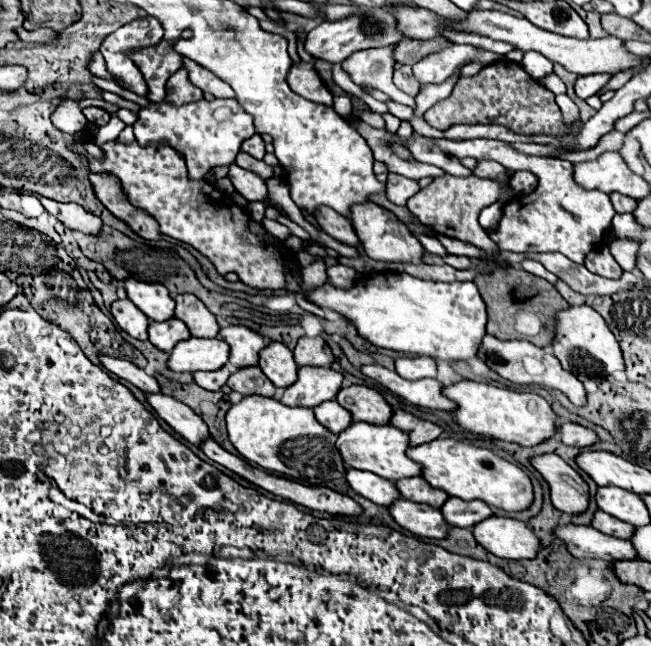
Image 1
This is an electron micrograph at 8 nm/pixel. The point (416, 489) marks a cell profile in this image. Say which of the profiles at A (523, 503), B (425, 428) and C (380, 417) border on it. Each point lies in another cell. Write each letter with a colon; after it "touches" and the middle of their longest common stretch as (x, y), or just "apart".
A: touches (433, 486)
B: apart
C: apart

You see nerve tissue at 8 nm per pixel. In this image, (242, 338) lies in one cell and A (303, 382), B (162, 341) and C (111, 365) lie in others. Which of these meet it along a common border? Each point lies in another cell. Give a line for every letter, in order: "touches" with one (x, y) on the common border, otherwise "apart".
A: apart
B: apart
C: apart

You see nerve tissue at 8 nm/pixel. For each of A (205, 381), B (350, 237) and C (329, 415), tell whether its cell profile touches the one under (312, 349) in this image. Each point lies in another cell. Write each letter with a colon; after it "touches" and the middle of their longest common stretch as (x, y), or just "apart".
A: apart
B: apart
C: apart

